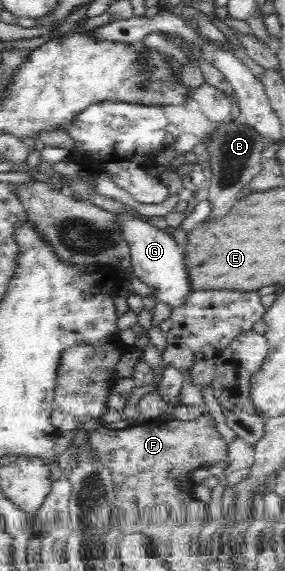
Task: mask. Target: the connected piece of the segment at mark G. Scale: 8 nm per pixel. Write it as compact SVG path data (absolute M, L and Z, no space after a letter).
M119 213L114 217L117 219L118 227L121 227L121 238L129 245L130 269L133 269L133 273L153 289L156 301L168 303L172 308L181 305L185 297L192 295L183 263L184 250L180 249L167 230L157 229L131 213Z

